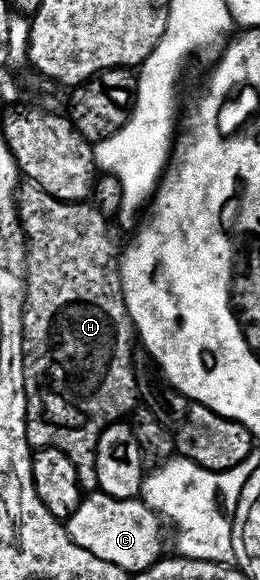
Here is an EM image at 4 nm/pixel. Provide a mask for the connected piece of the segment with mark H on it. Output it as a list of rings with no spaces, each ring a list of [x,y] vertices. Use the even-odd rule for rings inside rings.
[[[23,180],[18,186],[18,217],[22,220],[22,230],[26,232],[26,244],[28,252],[26,255],[26,302],[24,303],[24,315],[22,316],[22,331],[20,340],[26,344],[26,357],[24,357],[26,379],[26,388],[24,394],[27,397],[27,442],[35,450],[53,447],[55,449],[63,449],[67,455],[73,459],[74,466],[78,468],[78,482],[82,485],[83,490],[94,491],[99,488],[98,470],[96,468],[96,442],[99,440],[100,434],[107,424],[115,420],[117,413],[129,415],[136,404],[140,401],[138,396],[138,377],[134,374],[134,345],[136,349],[136,330],[132,320],[131,310],[128,308],[126,298],[122,295],[122,274],[120,272],[120,248],[118,249],[118,241],[110,234],[111,222],[101,213],[99,209],[95,209],[90,203],[75,203],[72,201],[61,201],[52,195],[48,195],[48,191],[35,183],[35,181]],[[50,385],[55,385],[62,393],[70,396],[70,405],[74,409],[78,409],[83,405],[86,409],[95,409],[98,414],[95,417],[86,417],[79,425],[57,425],[54,417],[50,413],[44,413],[46,405],[46,396],[50,393]]]

